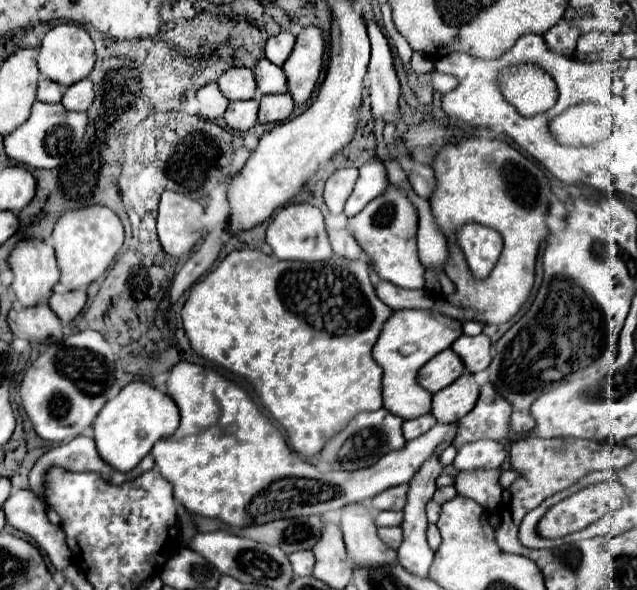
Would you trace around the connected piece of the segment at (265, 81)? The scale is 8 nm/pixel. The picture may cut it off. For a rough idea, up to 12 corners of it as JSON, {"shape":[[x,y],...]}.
{"shape":[[268,59],[254,67],[258,91],[286,93],[282,69]]}

